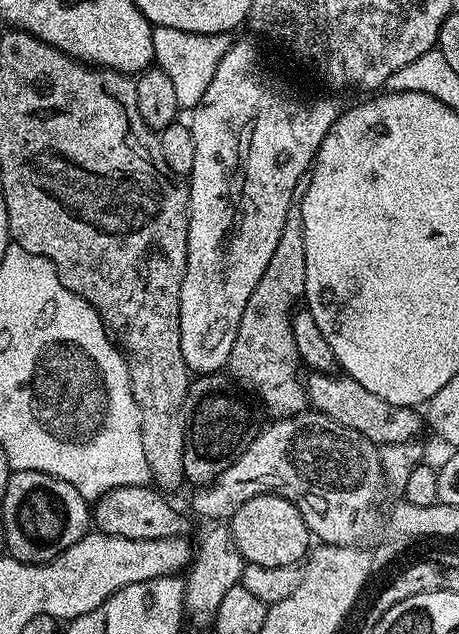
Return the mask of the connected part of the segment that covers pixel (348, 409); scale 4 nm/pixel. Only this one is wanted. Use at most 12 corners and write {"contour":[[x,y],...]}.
{"contour":[[312,372],[306,400],[371,444],[421,434],[416,408],[394,406],[347,374]]}

